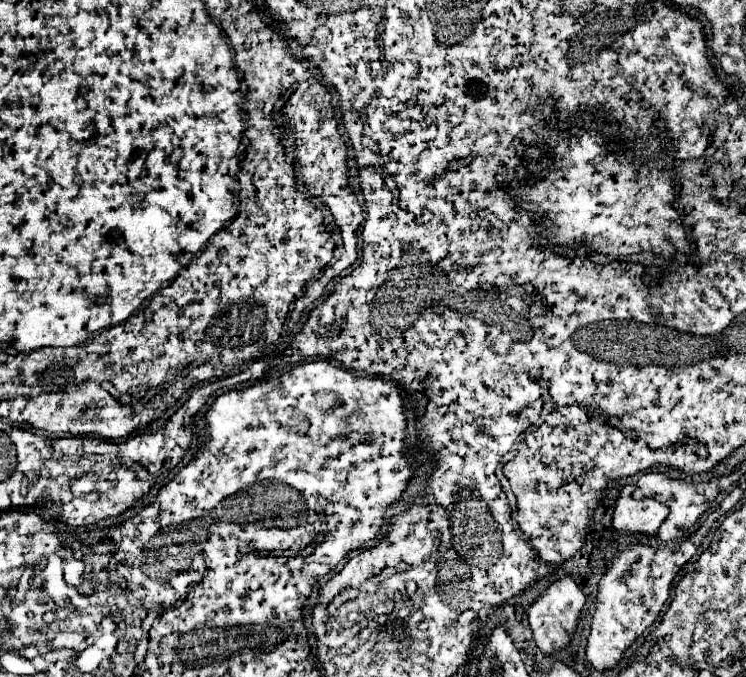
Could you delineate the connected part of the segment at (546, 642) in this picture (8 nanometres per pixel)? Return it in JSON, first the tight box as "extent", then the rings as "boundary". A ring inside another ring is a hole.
{"extent":[529,577,585,657],"boundary":[[[563,577],[563,579],[555,581],[529,607],[529,625],[531,625],[531,631],[533,631],[533,641],[547,657],[551,657],[553,653],[565,649],[571,643],[571,639],[577,631],[577,623],[579,623],[579,615],[583,611],[583,605],[585,605],[583,591],[577,587],[577,583],[571,577]]]}

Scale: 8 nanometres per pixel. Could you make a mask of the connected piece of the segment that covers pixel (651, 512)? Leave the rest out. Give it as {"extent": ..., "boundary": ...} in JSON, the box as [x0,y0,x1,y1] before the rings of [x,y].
{"extent":[613,485,669,535],"boundary":[[[627,485],[617,503],[613,513],[613,527],[619,533],[639,533],[639,535],[655,535],[659,525],[667,519],[669,507],[655,499],[635,499],[635,487]]]}

